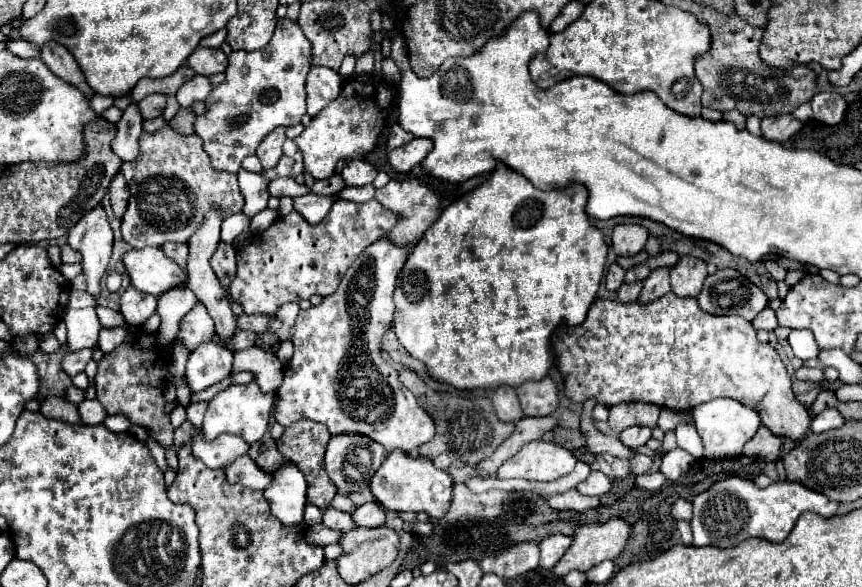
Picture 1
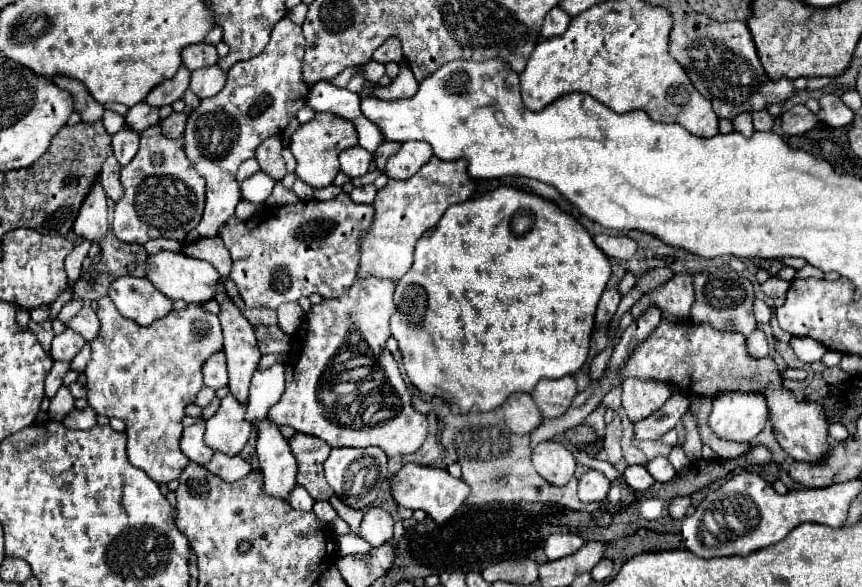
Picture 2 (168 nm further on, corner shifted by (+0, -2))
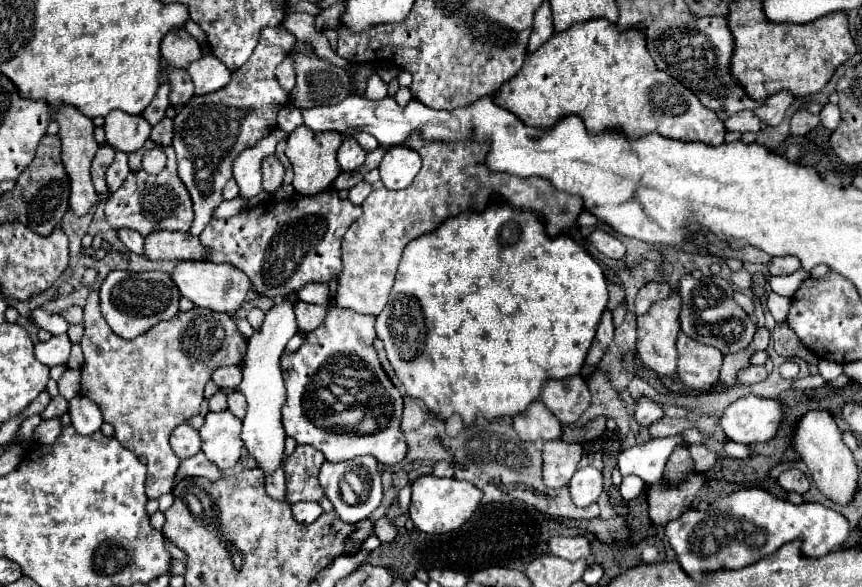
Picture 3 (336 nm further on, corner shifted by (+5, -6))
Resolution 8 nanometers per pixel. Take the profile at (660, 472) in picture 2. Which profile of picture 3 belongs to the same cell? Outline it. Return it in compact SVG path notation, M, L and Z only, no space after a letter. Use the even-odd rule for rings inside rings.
M677 434L669 438L649 438L643 444L635 444L619 454L619 472L623 476L635 474L647 484L657 484L663 478L663 468L671 452L683 442L685 438Z

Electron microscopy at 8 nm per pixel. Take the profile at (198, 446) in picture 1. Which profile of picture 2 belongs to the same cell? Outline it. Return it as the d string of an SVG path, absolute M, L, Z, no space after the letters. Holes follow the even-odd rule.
M198 418L190 428L184 428L182 440L180 440L182 452L184 452L192 462L198 462L198 464L210 462L210 458L212 458L212 454L214 454L214 452L204 444L204 440L202 440L202 428L204 428L204 422L202 422L202 418Z

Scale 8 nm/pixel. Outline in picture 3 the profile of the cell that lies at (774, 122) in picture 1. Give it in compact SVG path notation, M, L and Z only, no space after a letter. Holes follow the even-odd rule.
M797 110L795 114L793 114L793 118L791 118L791 134L799 134L799 136L803 136L803 134L807 134L809 130L813 130L813 128L817 128L817 124L819 124L819 116L817 114L811 114L809 110Z

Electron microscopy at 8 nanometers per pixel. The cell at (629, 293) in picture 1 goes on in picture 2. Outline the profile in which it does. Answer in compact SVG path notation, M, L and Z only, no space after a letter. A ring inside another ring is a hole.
M690 272L674 274L674 278L670 278L658 290L652 290L650 294L644 294L630 308L630 314L634 318L638 318L648 308L648 304L654 302L662 310L662 316L666 316L668 320L670 318L676 318L676 320L688 318L690 310L692 310L692 304L694 304L694 286L692 286L692 282L694 282L694 276Z

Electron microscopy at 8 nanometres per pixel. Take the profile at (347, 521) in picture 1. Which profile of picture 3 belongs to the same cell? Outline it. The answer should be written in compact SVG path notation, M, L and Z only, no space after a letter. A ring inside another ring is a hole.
M297 502L291 506L291 512L293 512L293 518L303 524L315 522L315 518L319 518L323 514L323 510L317 502Z

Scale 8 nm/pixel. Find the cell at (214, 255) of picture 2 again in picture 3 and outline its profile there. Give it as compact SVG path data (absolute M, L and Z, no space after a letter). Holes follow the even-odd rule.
M155 230L145 238L145 258L149 260L201 260L203 252L199 238L187 232Z

